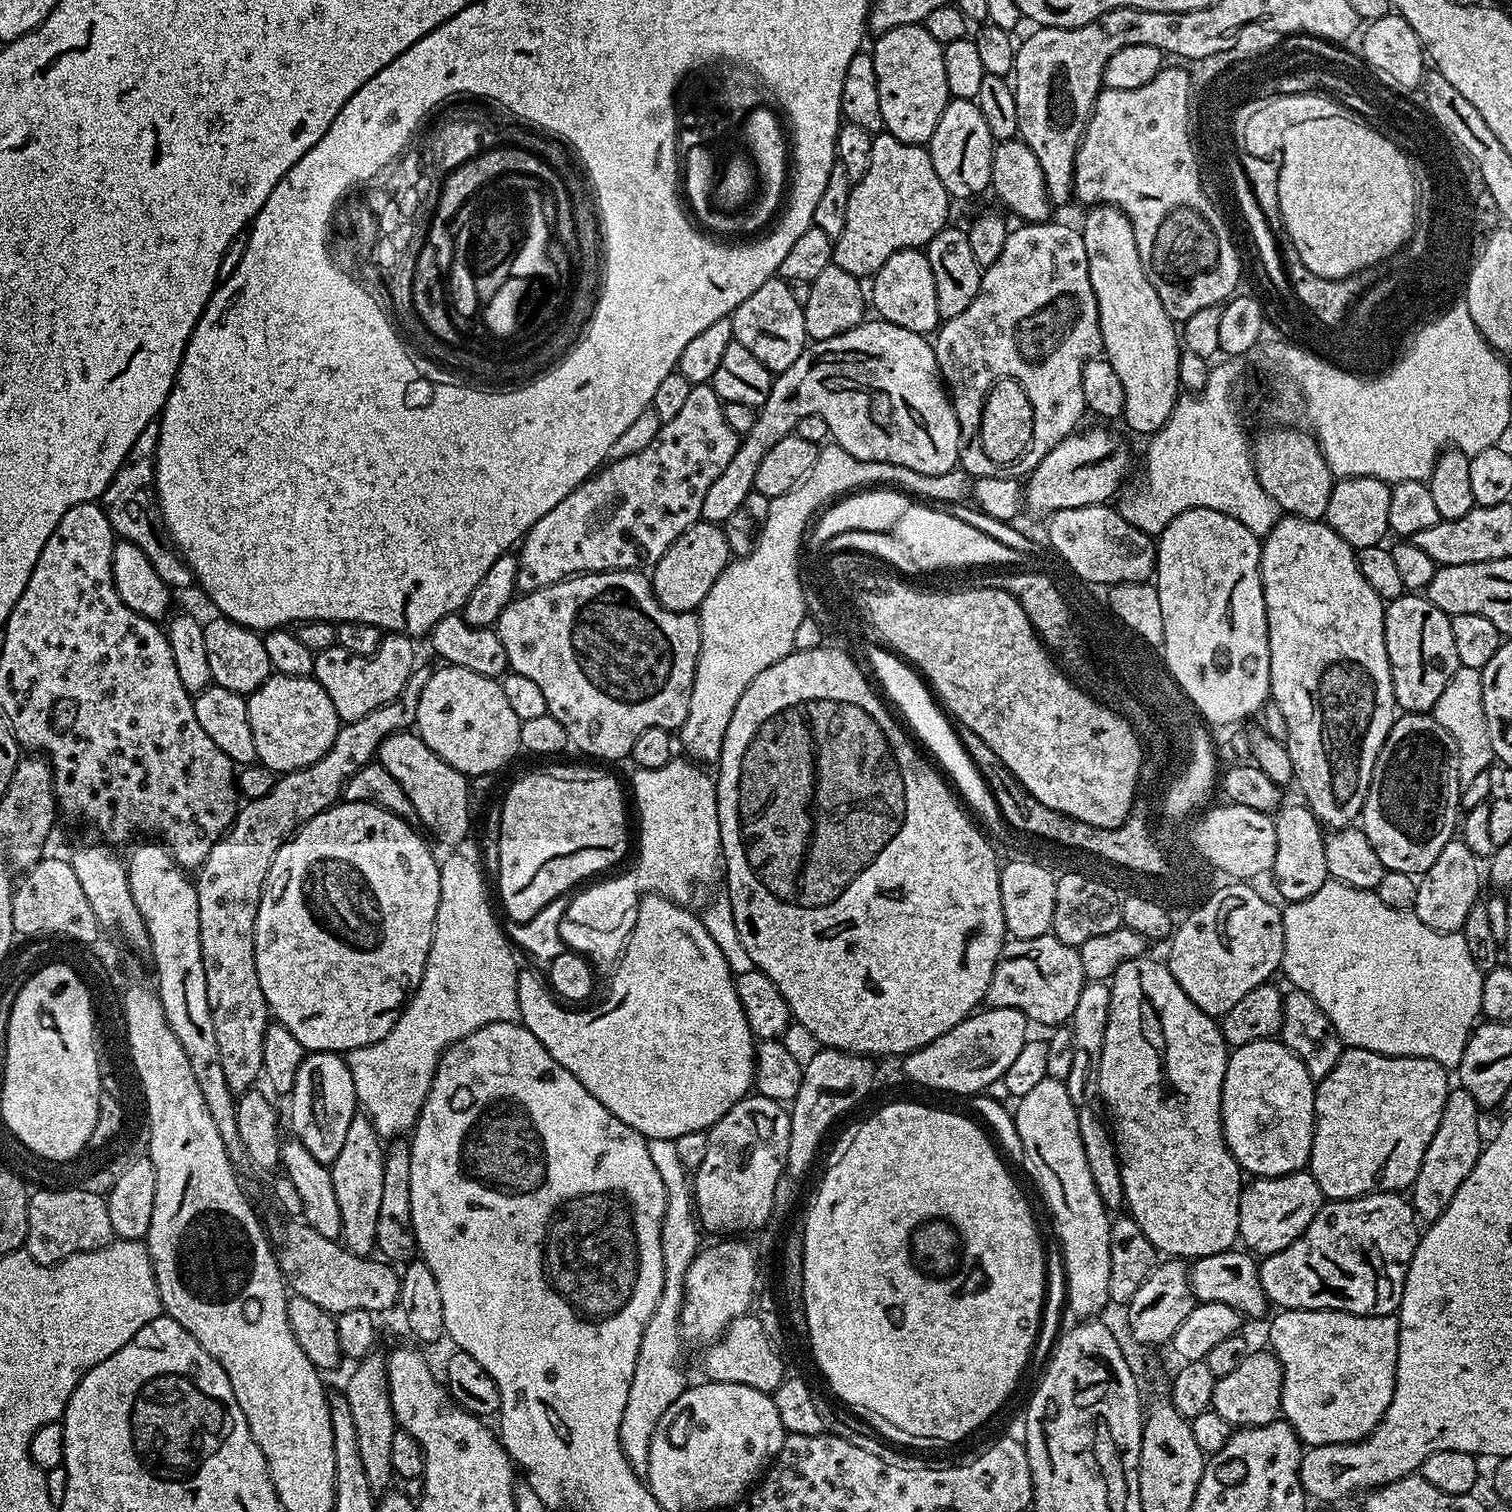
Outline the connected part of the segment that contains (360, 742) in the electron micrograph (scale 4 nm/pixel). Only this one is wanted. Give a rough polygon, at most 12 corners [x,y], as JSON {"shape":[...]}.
{"shape":[[433,669],[248,800],[195,877],[206,998],[234,1094],[270,1023],[254,930],[274,854],[411,729]]}

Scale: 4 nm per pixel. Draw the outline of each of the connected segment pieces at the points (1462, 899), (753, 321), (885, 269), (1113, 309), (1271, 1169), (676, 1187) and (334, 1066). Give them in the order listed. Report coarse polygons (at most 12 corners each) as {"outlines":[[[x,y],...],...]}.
{"outlines":[[[1463,839],[1419,877],[1413,915],[1461,931],[1482,868]],[[762,282],[732,313],[732,335],[778,374],[809,343],[801,297]],[[921,249],[890,254],[871,277],[879,319],[932,334],[941,319]],[[1124,213],[1082,235],[1102,352],[1148,438],[1182,395],[1182,340]],[[1279,1039],[1231,1049],[1220,1113],[1249,1177],[1308,1168],[1316,1084]],[[648,1140],[666,1186],[662,1298],[642,1330],[622,1454],[647,1473],[658,1418],[684,1393],[686,1270],[702,1247],[674,1140]],[[308,1052],[290,1099],[291,1135],[318,1162],[342,1154],[358,1116],[338,1052]]]}

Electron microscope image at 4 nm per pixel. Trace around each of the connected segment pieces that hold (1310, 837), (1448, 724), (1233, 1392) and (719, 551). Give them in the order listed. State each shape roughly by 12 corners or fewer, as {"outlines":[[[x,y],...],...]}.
{"outlines":[[[1307,804],[1274,816],[1271,879],[1284,902],[1330,877],[1325,829]],[[1460,667],[1432,711],[1464,786],[1495,761],[1480,673]],[[1249,1351],[1214,1386],[1211,1411],[1236,1428],[1281,1415],[1282,1366]],[[691,524],[651,569],[666,610],[696,612],[730,553]]]}

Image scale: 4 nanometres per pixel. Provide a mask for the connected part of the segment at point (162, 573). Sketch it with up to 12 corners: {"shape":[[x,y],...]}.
{"shape":[[148,424],[103,494],[113,533],[169,588],[194,577],[160,515]]}

